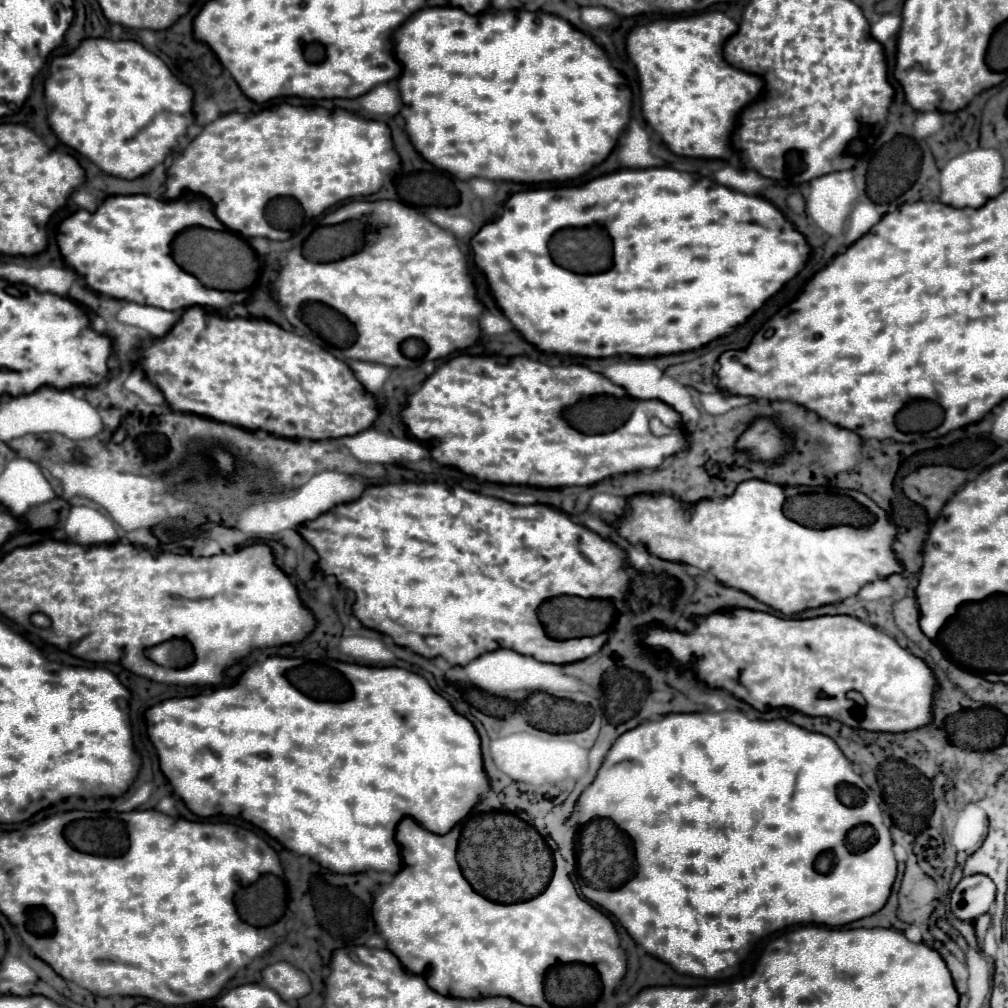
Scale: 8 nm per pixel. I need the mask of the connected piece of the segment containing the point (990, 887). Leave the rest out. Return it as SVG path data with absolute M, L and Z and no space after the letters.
M964 876L950 894L952 916L964 922L974 922L978 916L986 914L994 902L996 886L988 876Z

